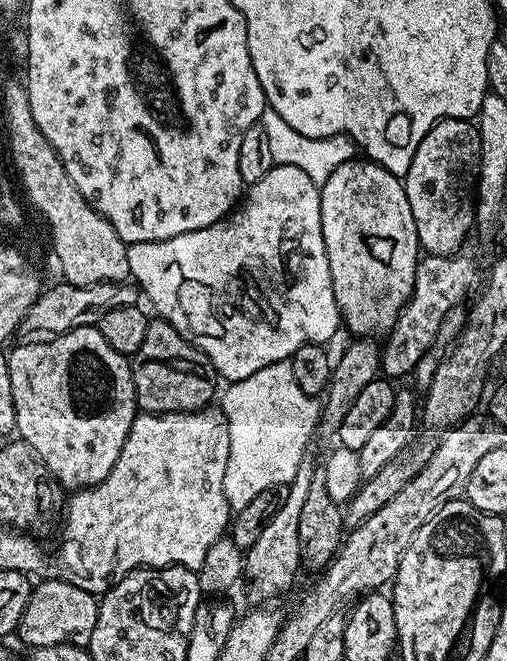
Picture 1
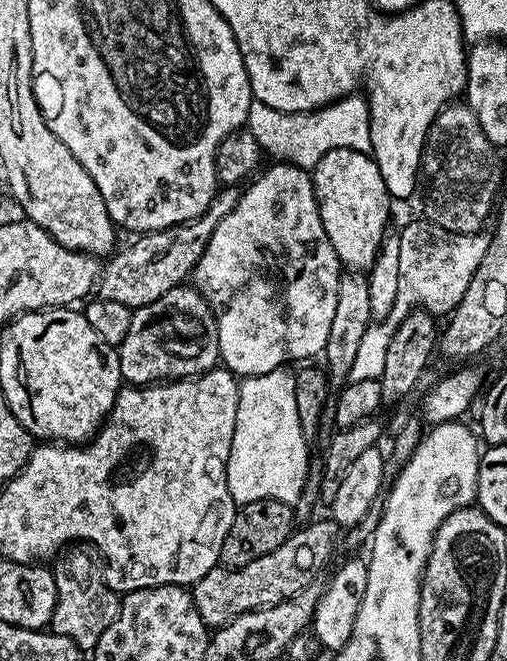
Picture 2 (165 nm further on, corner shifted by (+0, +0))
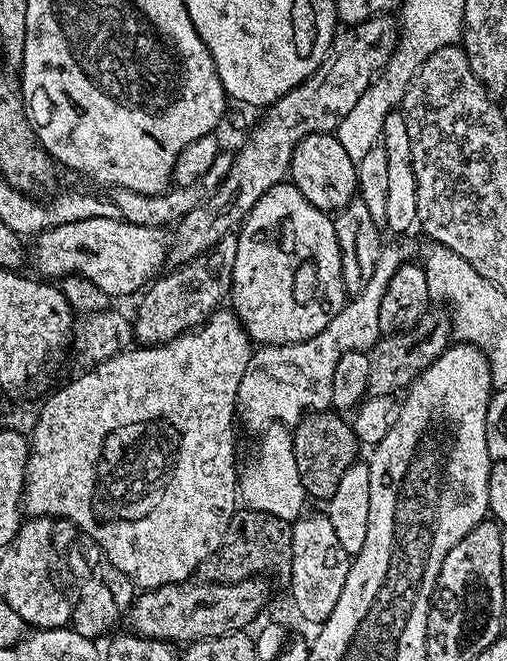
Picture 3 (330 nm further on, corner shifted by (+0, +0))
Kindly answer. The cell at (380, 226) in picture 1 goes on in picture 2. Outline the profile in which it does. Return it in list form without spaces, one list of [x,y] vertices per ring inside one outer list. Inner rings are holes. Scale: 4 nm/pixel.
[[[330,150],[330,154],[326,154],[322,162],[318,162],[318,166],[311,169],[310,175],[312,189],[316,191],[316,204],[320,207],[322,226],[341,265],[348,270],[371,269],[376,262],[376,255],[380,253],[380,241],[386,232],[384,227],[388,224],[388,204],[390,205],[386,182],[375,160],[369,153],[358,150]]]

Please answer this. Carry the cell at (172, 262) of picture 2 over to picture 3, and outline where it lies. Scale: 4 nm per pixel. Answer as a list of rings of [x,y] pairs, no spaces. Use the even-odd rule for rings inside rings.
[[[391,15],[371,16],[370,19],[362,21],[361,24],[353,24],[337,31],[336,37],[332,39],[332,47],[328,49],[328,56],[314,70],[310,78],[306,78],[294,90],[290,90],[282,98],[278,98],[263,113],[264,121],[248,136],[248,141],[232,157],[232,165],[228,177],[211,192],[207,200],[196,209],[190,211],[174,225],[168,246],[167,263],[179,266],[190,262],[198,254],[210,250],[222,238],[233,235],[243,224],[250,210],[275,184],[285,183],[286,177],[292,171],[292,159],[294,158],[294,146],[302,142],[309,134],[322,134],[323,132],[335,133],[336,128],[350,114],[350,110],[366,94],[366,90],[375,82],[376,77],[384,71],[384,67],[390,62],[390,58],[396,49],[398,39],[398,24]]]

